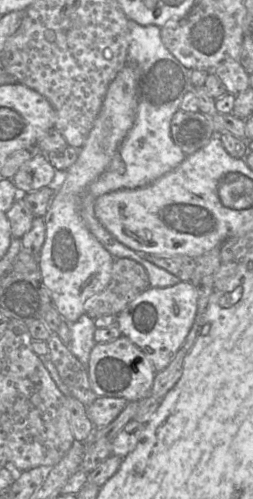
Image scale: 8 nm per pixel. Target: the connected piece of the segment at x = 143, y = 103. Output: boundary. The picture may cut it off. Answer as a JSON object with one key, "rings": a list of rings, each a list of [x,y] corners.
{"rings":[[[129,19],[128,27],[130,31],[128,62],[137,66],[139,77],[136,118],[107,170],[83,193],[80,202],[80,216],[88,231],[111,254],[114,260],[132,259],[145,268],[149,278],[149,287],[169,287],[181,280],[121,244],[101,225],[94,212],[94,204],[99,196],[117,190],[147,186],[176,168],[186,157],[171,138],[170,124],[173,115],[179,110],[183,97],[188,91],[190,92],[190,85],[192,85],[190,74],[193,70],[184,67],[165,47],[158,26],[141,26]]]}

